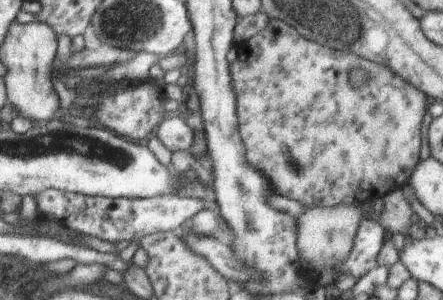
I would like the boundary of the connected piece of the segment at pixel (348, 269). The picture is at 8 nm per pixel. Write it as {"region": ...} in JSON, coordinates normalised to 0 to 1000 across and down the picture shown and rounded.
{"region":[[[819,727],[801,773],[788,850],[752,897],[765,903],[765,913],[797,917],[806,933],[819,923],[824,903],[849,890],[842,877],[847,877],[851,843],[865,817],[865,777],[869,770],[847,737]]]}

